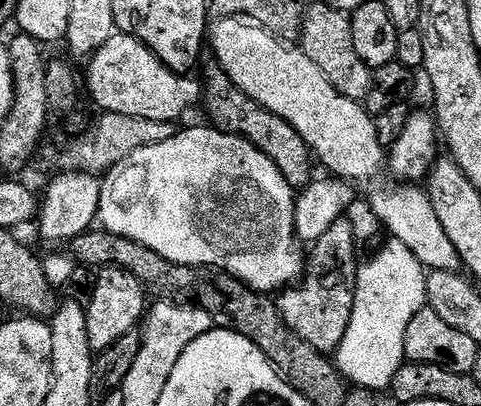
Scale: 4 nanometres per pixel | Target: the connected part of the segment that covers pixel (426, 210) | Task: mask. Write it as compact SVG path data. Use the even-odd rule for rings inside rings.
M393 184L397 186L377 186L367 195L369 207L373 210L378 223L389 229L392 237L403 240L411 252L419 259L422 266L430 271L462 269L459 252L455 252L455 244L447 240L447 232L443 232L443 224L439 224L439 216L435 216L435 208L431 208L428 193L417 184Z

